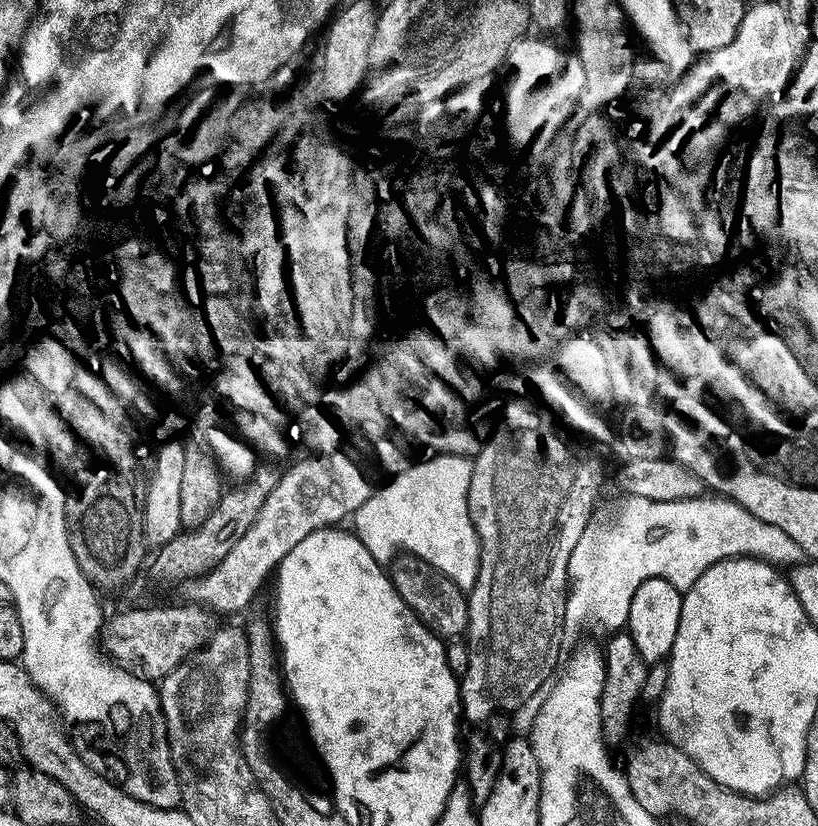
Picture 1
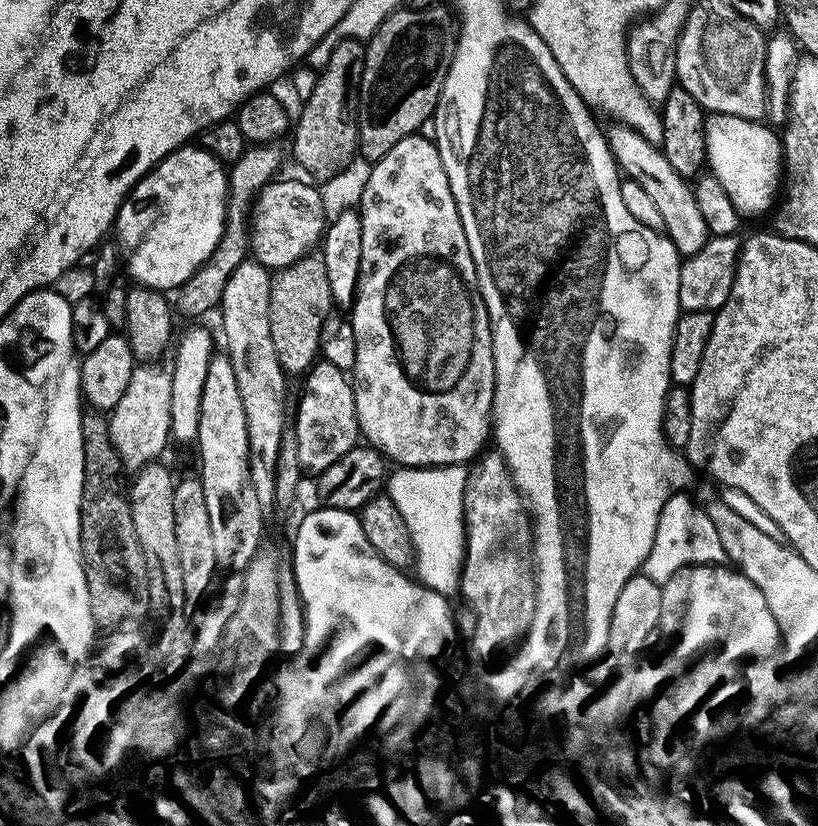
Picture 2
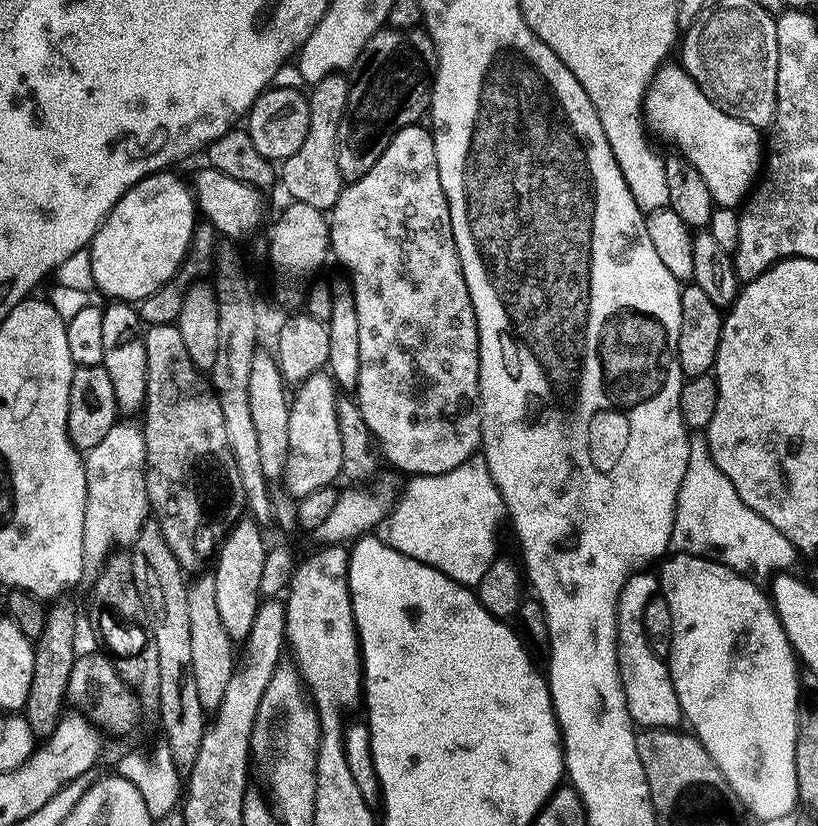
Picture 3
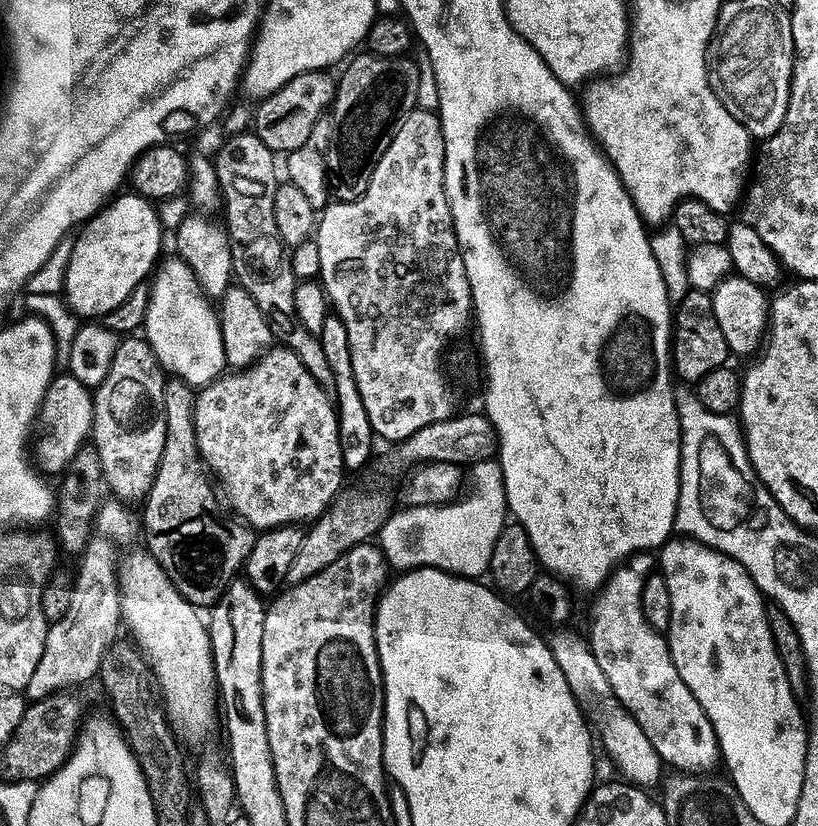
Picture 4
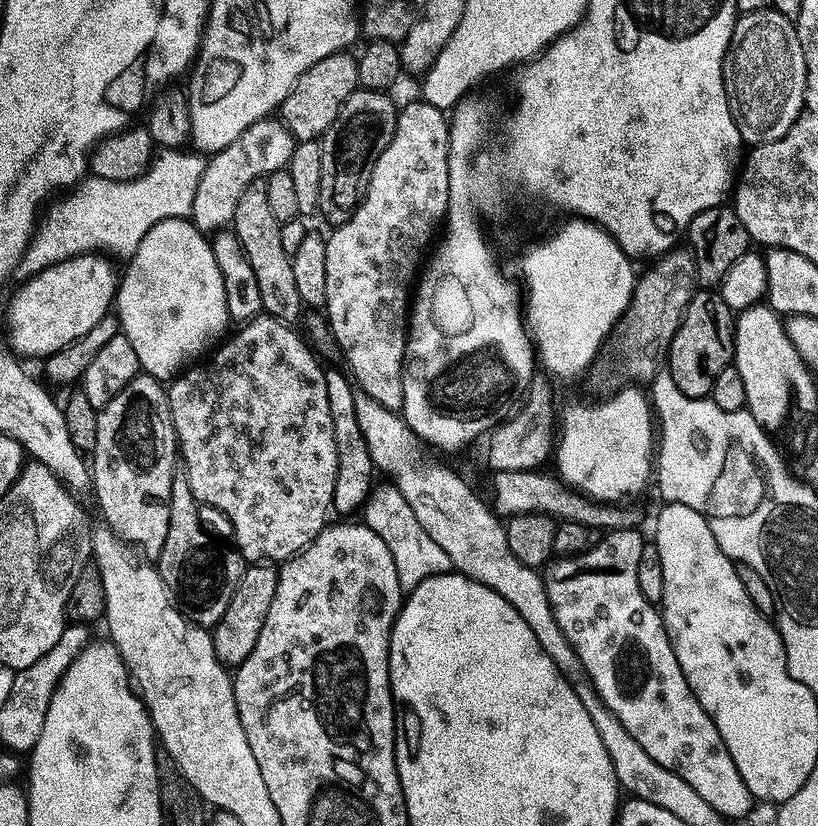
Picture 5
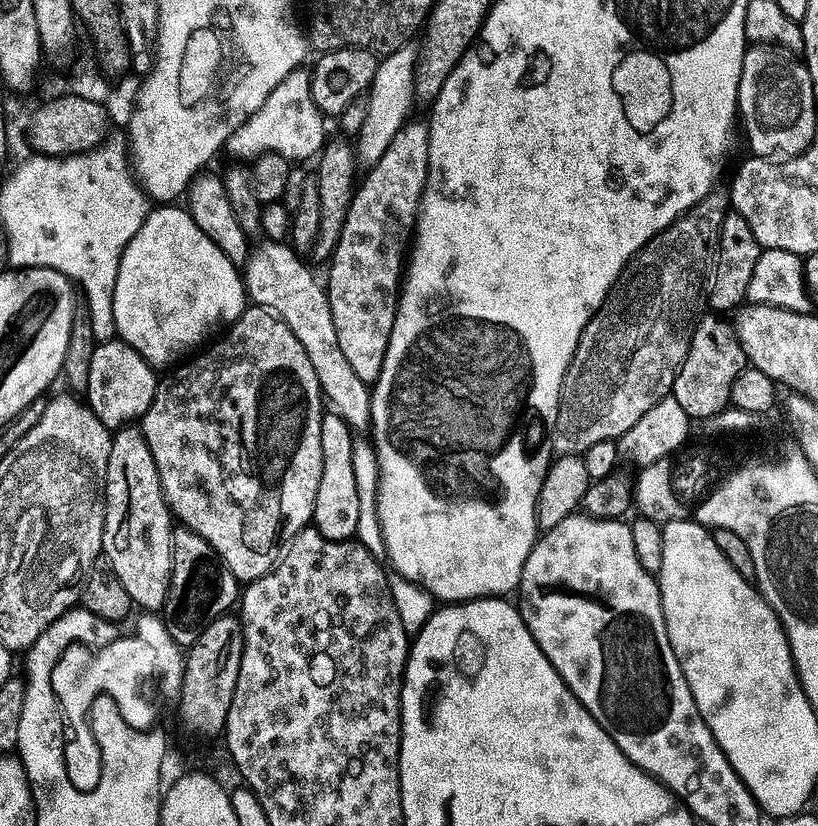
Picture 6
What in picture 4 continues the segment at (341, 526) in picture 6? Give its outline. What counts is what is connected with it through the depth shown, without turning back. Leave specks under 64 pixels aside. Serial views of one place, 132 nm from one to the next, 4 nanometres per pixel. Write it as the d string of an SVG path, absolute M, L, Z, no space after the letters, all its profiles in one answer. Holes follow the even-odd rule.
M329 314L326 326L320 331L320 341L326 350L326 358L334 369L334 382L338 382L338 394L334 397L336 415L340 418L340 441L344 466L349 473L360 472L372 460L372 443L378 437L374 426L370 426L370 414L366 414L366 405L362 403L362 393L358 390L358 378L354 378L354 358L350 358L350 334L346 334L346 326L339 316Z

